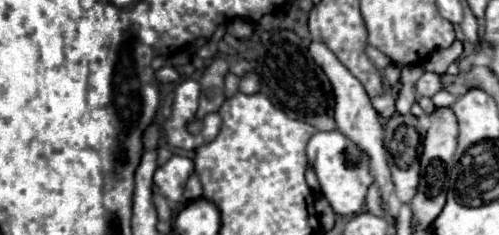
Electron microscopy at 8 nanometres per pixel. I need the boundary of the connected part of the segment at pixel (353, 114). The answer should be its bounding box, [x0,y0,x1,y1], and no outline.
[308,41,394,207]

